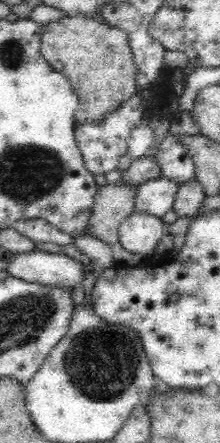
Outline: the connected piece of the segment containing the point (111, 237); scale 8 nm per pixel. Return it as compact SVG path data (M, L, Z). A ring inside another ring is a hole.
M124 182L101 187L94 197L85 235L98 238L108 246L118 242L120 224L136 211L137 188Z

